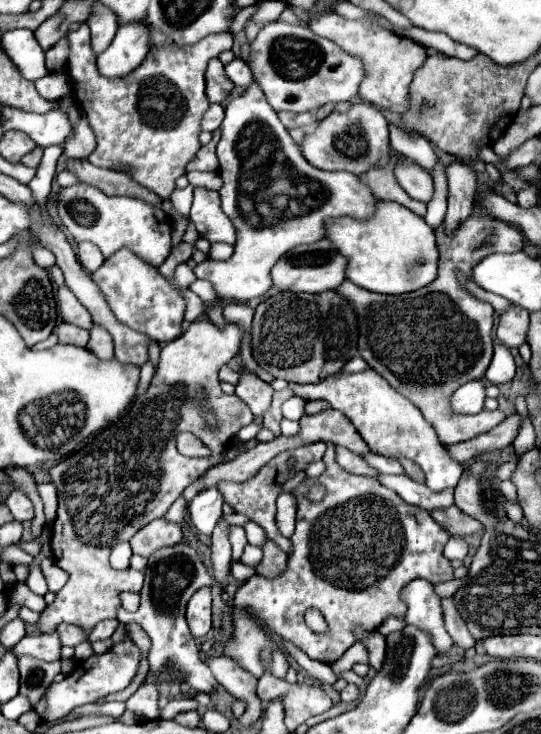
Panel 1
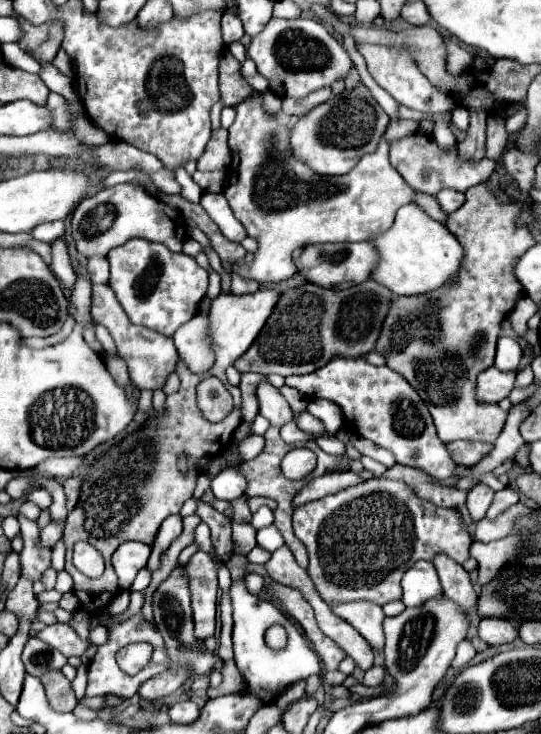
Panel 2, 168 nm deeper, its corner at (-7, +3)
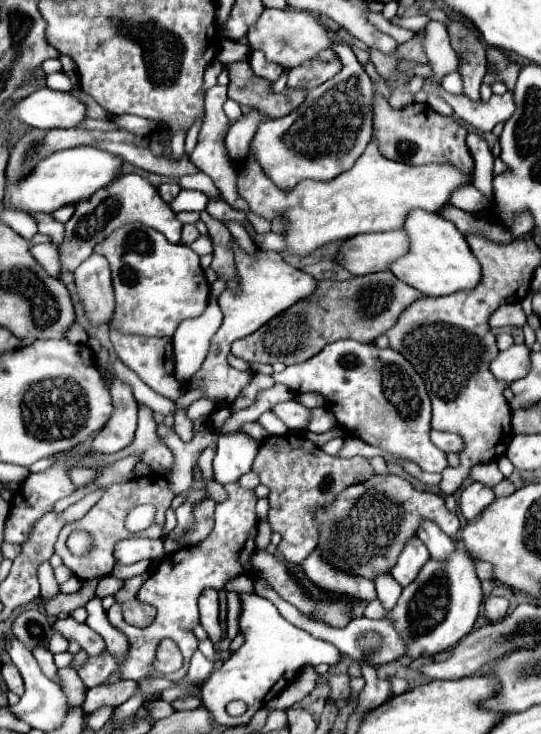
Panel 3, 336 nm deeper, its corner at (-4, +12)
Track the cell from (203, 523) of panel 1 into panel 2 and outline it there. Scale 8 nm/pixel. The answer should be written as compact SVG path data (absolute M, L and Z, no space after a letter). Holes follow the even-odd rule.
M225 467L223 471L219 471L213 481L211 481L211 491L215 493L217 499L225 499L225 501L233 501L237 497L241 497L247 489L247 479L245 475L235 469L235 467Z

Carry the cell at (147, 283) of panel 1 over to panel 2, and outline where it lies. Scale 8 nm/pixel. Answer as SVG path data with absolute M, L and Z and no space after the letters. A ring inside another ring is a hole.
M131 239L107 255L111 265L111 289L129 315L131 323L171 337L177 327L199 313L199 303L207 291L207 271L185 253L171 253L163 243Z

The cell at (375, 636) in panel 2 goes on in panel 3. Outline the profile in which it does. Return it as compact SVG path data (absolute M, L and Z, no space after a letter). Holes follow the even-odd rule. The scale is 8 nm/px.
M314 550L304 562L302 562L306 578L320 588L322 592L358 600L358 602L372 602L376 600L376 588L374 582L362 578L362 576L350 576L344 572L338 572L334 568L328 568L328 564L322 560L320 552Z

